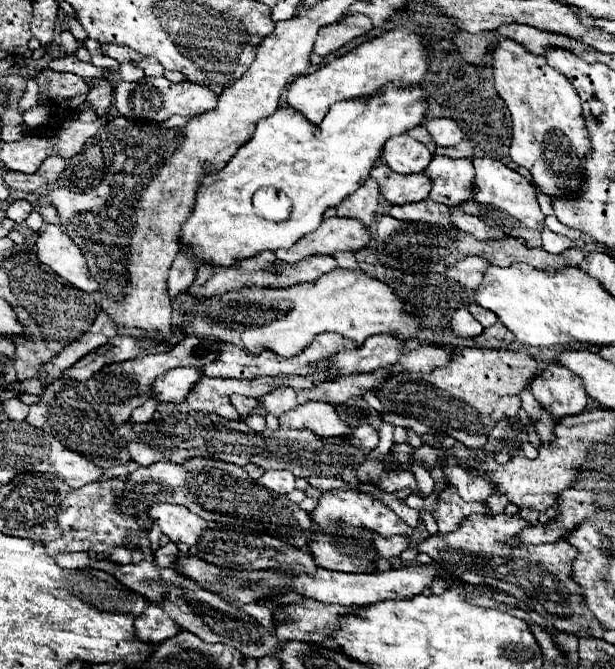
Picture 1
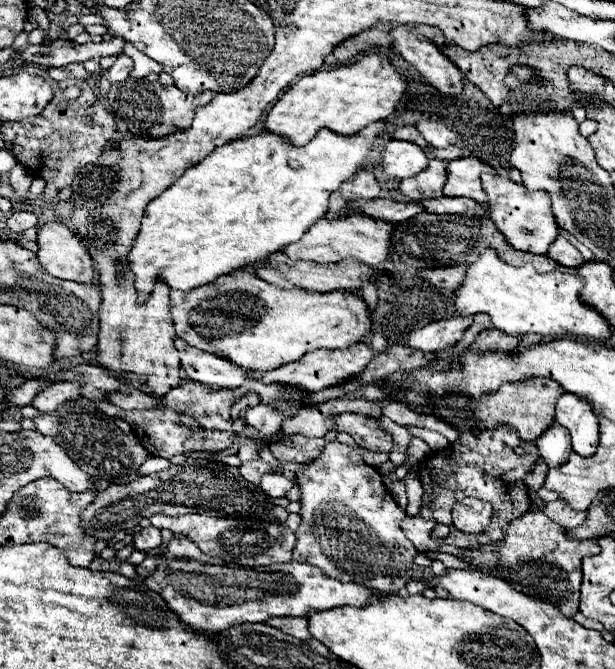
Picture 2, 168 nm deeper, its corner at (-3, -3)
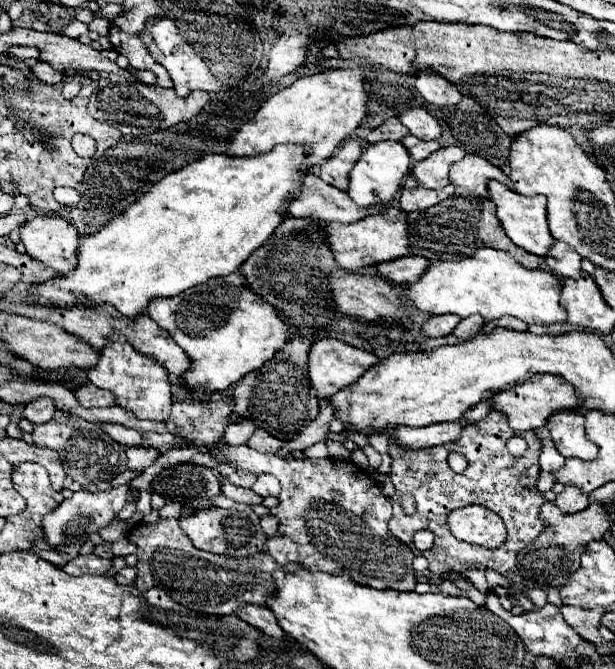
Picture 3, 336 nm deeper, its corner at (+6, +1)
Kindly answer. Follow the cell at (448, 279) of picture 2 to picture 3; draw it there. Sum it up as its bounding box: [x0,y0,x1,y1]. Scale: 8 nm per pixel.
[377,256,431,284]

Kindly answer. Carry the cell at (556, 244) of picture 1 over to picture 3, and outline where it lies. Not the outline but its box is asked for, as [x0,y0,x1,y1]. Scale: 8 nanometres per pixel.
[545,242,581,278]

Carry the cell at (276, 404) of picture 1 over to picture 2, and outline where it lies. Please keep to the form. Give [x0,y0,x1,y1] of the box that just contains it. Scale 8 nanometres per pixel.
[246,404,284,436]

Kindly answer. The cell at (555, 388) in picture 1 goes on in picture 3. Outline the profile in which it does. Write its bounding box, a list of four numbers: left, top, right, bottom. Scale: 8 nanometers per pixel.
[547,410,597,460]

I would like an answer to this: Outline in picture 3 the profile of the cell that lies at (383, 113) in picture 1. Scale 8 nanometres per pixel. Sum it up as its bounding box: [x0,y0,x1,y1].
[35,146,307,318]

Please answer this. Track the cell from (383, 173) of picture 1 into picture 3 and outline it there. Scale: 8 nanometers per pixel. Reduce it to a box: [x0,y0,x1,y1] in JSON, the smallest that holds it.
[411,146,465,188]

